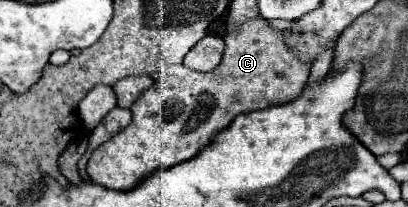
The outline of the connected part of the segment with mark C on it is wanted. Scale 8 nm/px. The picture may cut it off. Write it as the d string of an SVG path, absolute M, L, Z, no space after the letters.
M262 18L246 20L240 28L226 34L226 52L222 62L212 72L196 72L186 68L184 64L170 64L160 70L160 78L138 96L132 104L134 120L116 136L112 136L106 144L100 144L92 150L86 172L92 182L102 184L112 190L128 190L134 188L136 182L160 168L176 166L184 160L194 158L214 136L214 132L226 128L238 114L262 110L272 104L284 104L294 100L302 90L310 74L310 64L300 60L286 44L284 30L274 30Z

